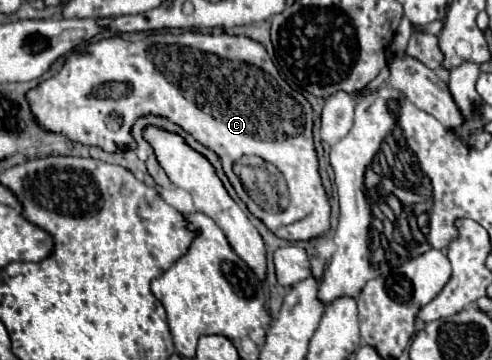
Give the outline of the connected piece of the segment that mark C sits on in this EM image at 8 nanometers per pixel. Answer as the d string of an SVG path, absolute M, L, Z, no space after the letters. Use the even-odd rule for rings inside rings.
M184 31L180 35L154 33L140 41L108 37L90 42L84 53L70 53L66 57L64 67L58 75L42 81L38 89L30 91L30 105L34 105L38 121L42 121L42 125L46 125L46 129L50 129L52 133L66 133L66 137L70 137L72 141L78 141L82 145L96 145L108 153L114 153L118 149L130 149L136 145L130 135L130 127L140 115L152 113L168 117L222 159L224 173L228 175L230 183L234 185L240 199L248 205L248 209L250 197L242 189L240 179L234 175L232 165L242 155L253 155L243 157L262 157L278 167L278 171L286 177L288 183L290 205L280 215L256 215L276 237L282 237L286 241L310 241L330 229L330 203L318 173L318 159L312 139L312 107L300 91L294 91L280 77L266 49L250 37ZM110 81L128 83L130 93L122 99L98 99L94 95L96 89L102 83Z

